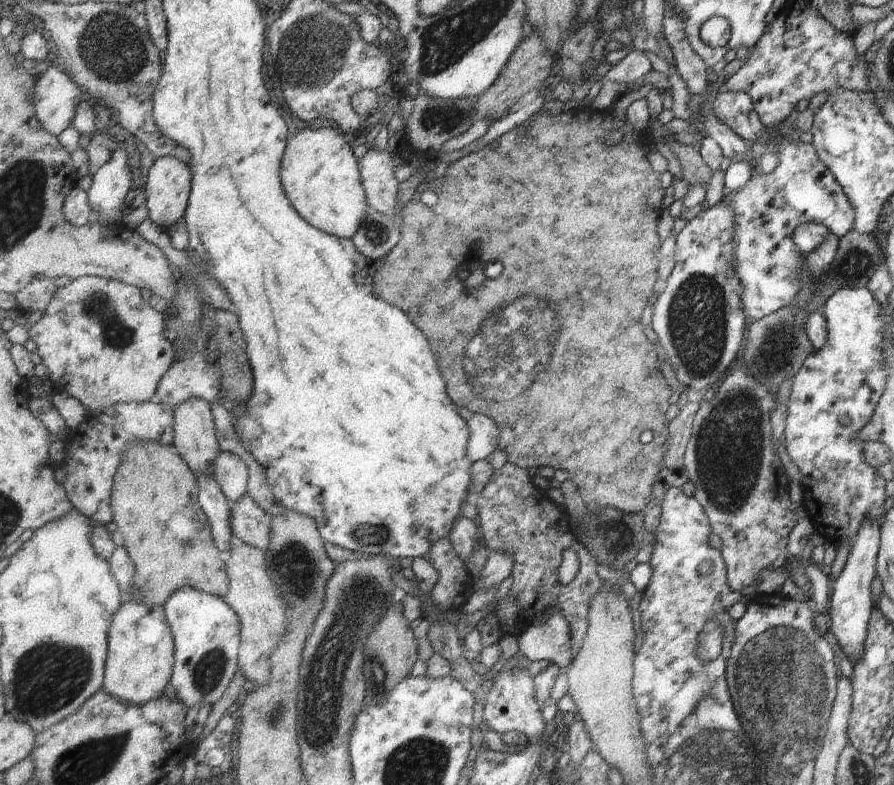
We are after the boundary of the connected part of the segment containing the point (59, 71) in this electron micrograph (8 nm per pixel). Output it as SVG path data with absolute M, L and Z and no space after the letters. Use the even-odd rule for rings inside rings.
M53 64L38 80L35 105L39 119L48 132L59 137L75 124L84 88L60 64Z

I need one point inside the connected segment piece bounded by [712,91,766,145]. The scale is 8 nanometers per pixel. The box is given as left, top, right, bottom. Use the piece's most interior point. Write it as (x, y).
(735, 109)

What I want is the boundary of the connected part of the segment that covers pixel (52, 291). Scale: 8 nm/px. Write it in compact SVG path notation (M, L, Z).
M40 279L29 284L21 293L17 294L20 307L19 309L28 316L36 310L45 313L49 304L54 300L59 287L54 284L52 279Z

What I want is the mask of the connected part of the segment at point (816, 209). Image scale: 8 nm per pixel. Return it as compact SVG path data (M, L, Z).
M773 137L772 146L779 153L778 168L770 174L758 174L753 171L750 180L735 193L726 193L726 204L733 208L736 216L737 246L733 251L735 271L743 284L743 304L747 316L752 320L763 319L766 315L788 306L797 295L799 289L799 270L805 266L805 256L793 241L794 229L805 222L815 222L824 225L829 232L838 238L847 235L853 229L855 212L848 202L842 187L836 182L834 175L824 163L820 162L813 144L804 144L800 140L789 141Z

